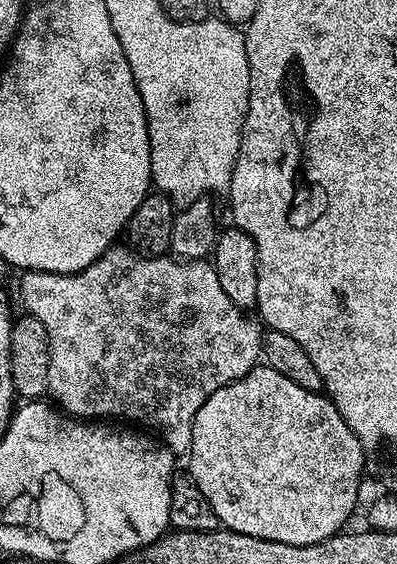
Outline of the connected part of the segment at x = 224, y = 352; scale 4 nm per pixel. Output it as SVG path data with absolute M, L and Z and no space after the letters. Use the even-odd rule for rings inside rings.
M113 246L108 252L101 254L101 258L97 258L97 262L93 262L85 270L73 273L72 276L52 272L23 272L20 275L19 296L23 299L24 306L27 307L24 309L33 318L37 318L37 322L41 322L41 326L45 326L45 330L49 334L51 361L49 362L47 392L49 396L52 396L50 399L66 415L82 418L88 422L94 421L96 418L118 418L120 421L130 422L132 425L150 430L176 454L190 453L193 442L193 422L197 418L197 410L201 410L201 406L205 406L209 394L221 390L221 386L241 378L256 367L261 356L263 342L260 321L255 318L250 320L247 317L250 315L245 314L244 309L229 302L229 294L225 294L225 290L221 290L221 282L217 282L214 263L207 260L180 262L167 254L144 256L130 247L119 247Z

